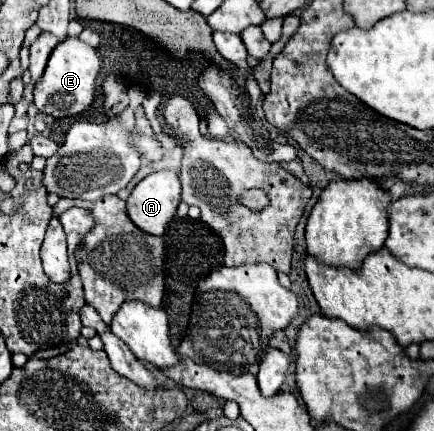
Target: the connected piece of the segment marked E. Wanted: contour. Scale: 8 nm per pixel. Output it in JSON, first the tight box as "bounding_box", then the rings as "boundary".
{"bounding_box":[34,38,102,118],"boundary":[[[66,38],[60,42],[50,54],[48,66],[44,70],[44,78],[34,86],[34,104],[40,112],[50,114],[54,118],[76,116],[84,112],[96,96],[96,80],[100,74],[102,62],[98,58],[98,50],[82,42],[80,38]]]}

